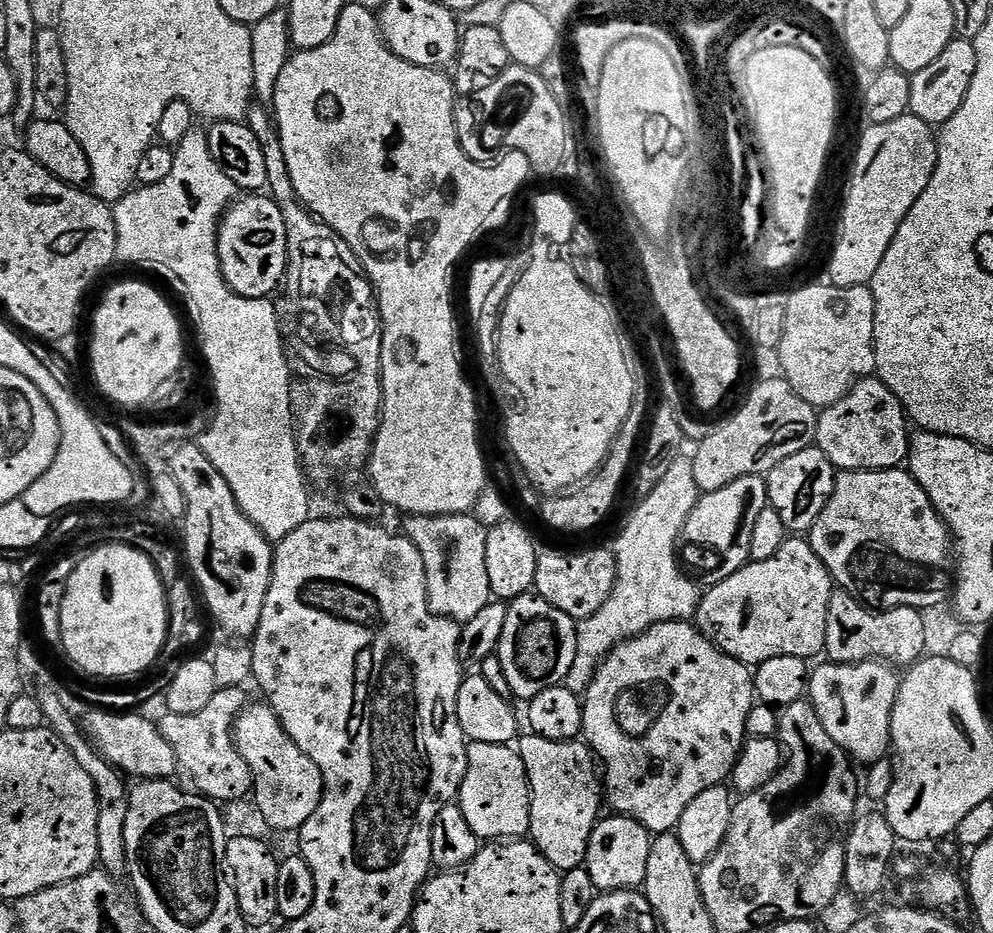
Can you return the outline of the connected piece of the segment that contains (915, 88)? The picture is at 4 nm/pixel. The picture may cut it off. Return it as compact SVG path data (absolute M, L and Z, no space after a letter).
M952 39L946 50L942 50L942 54L938 54L938 58L926 66L926 70L911 73L909 113L929 126L943 126L950 122L950 118L958 114L962 102L966 102L966 94L970 94L970 82L974 82L977 70L975 43L971 40Z

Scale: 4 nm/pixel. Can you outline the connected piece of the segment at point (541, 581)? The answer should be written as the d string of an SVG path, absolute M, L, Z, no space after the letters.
M592 548L589 552L546 552L541 551L537 558L537 576L534 585L536 595L546 598L550 606L566 613L571 620L583 622L589 620L595 612L602 610L606 598L616 585L616 553L604 548Z

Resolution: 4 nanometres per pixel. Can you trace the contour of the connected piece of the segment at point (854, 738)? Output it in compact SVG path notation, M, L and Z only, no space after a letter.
M878 660L861 664L823 663L817 668L815 665L807 695L816 707L818 718L822 718L822 726L826 726L826 734L857 765L867 766L885 759L892 748L892 711L898 698L901 673L893 665Z

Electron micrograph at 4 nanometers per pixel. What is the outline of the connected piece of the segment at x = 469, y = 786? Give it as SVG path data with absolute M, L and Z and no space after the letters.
M471 742L468 745L468 769L466 778L460 787L458 803L470 830L482 842L507 842L529 835L530 806L532 790L528 786L528 771L524 765L524 756L515 752L512 744L495 744L494 742Z

